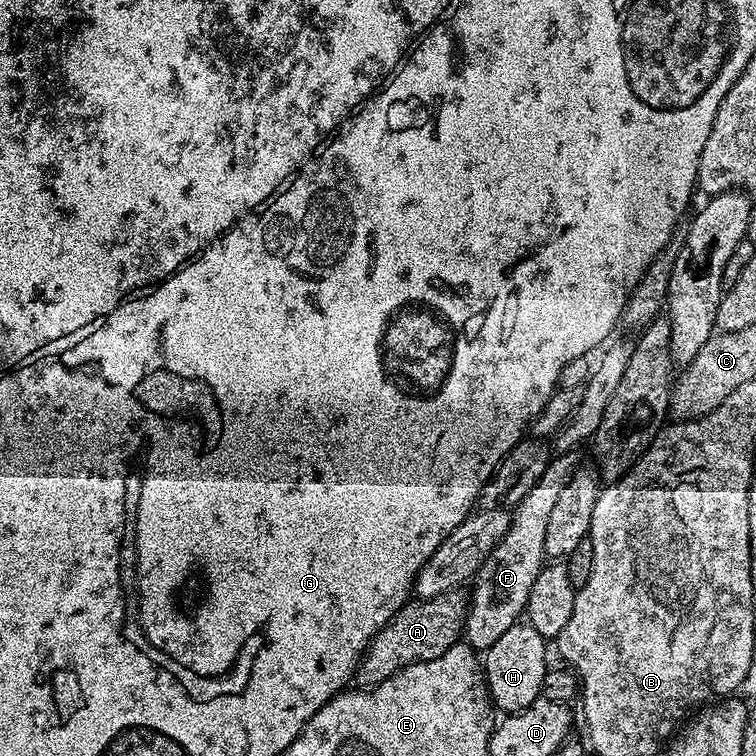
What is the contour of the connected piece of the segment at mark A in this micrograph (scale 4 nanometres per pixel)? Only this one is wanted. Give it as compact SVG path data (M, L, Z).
M457 590L438 594L433 600L417 599L405 604L389 624L381 627L369 644L368 651L356 670L355 683L360 683L357 685L361 689L375 688L406 666L446 654L450 646L458 643L458 637L464 631L464 620L468 616L469 597L462 593L463 591Z

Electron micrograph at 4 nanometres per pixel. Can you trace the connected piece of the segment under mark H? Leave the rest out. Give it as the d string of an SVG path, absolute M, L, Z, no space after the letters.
M518 622L494 642L482 656L484 679L488 681L488 693L492 696L492 703L501 713L511 714L520 712L524 708L541 699L542 678L546 678L550 661L546 637L538 634L527 622Z

